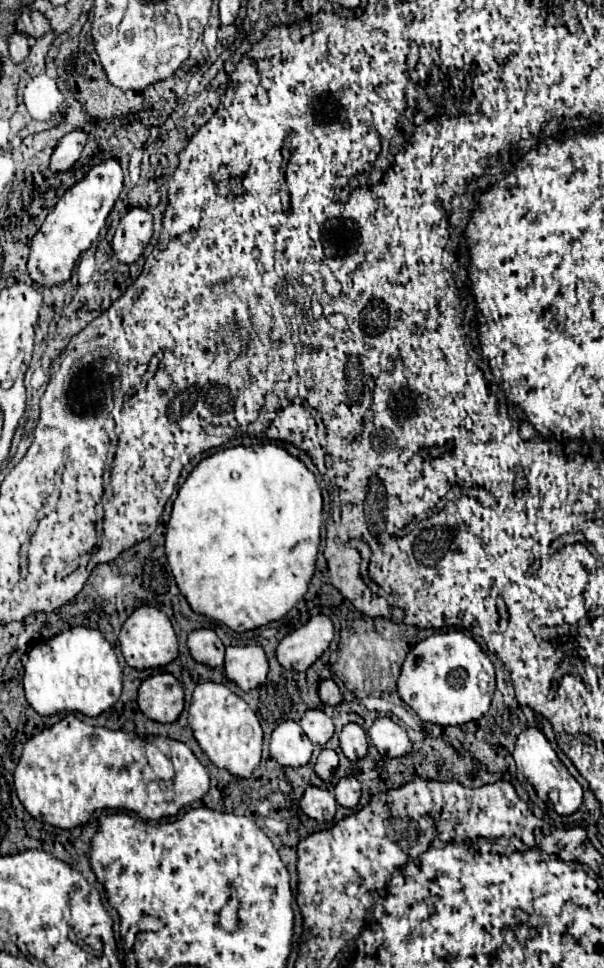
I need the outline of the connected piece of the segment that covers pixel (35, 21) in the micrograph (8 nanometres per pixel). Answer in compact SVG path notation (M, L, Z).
M28 10L28 12L22 12L18 16L16 30L22 32L22 34L28 34L34 40L38 40L38 38L42 38L44 34L50 32L50 22L46 20L46 16L42 16L42 12Z

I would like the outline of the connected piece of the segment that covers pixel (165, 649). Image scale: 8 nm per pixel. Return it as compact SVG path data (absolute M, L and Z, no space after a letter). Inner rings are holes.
M140 606L140 608L136 608L128 616L128 620L124 622L118 640L120 640L120 648L122 648L126 664L136 668L136 670L148 670L148 668L166 666L178 654L178 640L176 640L174 628L172 628L168 616L162 614L154 606Z

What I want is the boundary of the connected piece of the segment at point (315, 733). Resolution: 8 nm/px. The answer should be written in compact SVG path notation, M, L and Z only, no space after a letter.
M308 710L302 716L300 726L306 732L306 736L310 738L310 742L320 744L320 746L324 746L334 734L334 724L322 710Z

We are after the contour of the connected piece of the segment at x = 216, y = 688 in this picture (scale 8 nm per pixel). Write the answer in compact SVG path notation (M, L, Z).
M202 682L194 690L194 698L190 704L190 728L200 748L212 760L214 766L224 768L234 778L248 778L254 768L258 768L262 758L262 728L252 712L252 708L230 692L224 684Z

